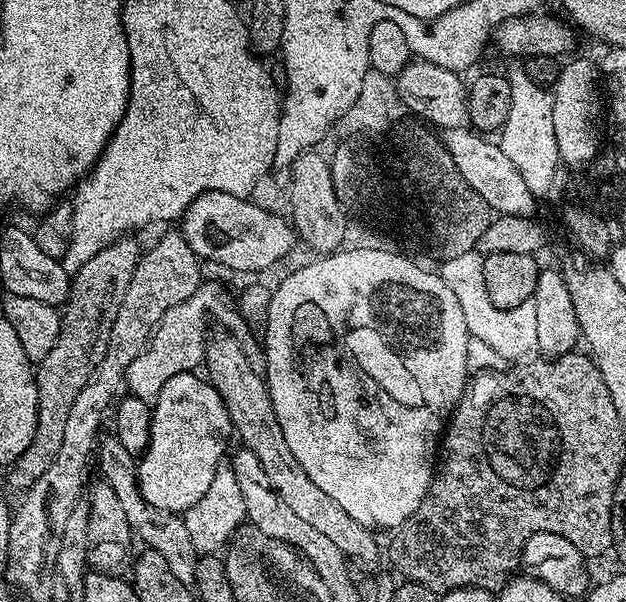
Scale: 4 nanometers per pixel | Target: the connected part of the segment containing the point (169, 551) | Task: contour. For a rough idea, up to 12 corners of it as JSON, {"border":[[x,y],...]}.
{"border":[[117,436],[94,461],[131,532],[191,586],[200,557],[185,518],[156,509],[138,489],[136,457]]}

